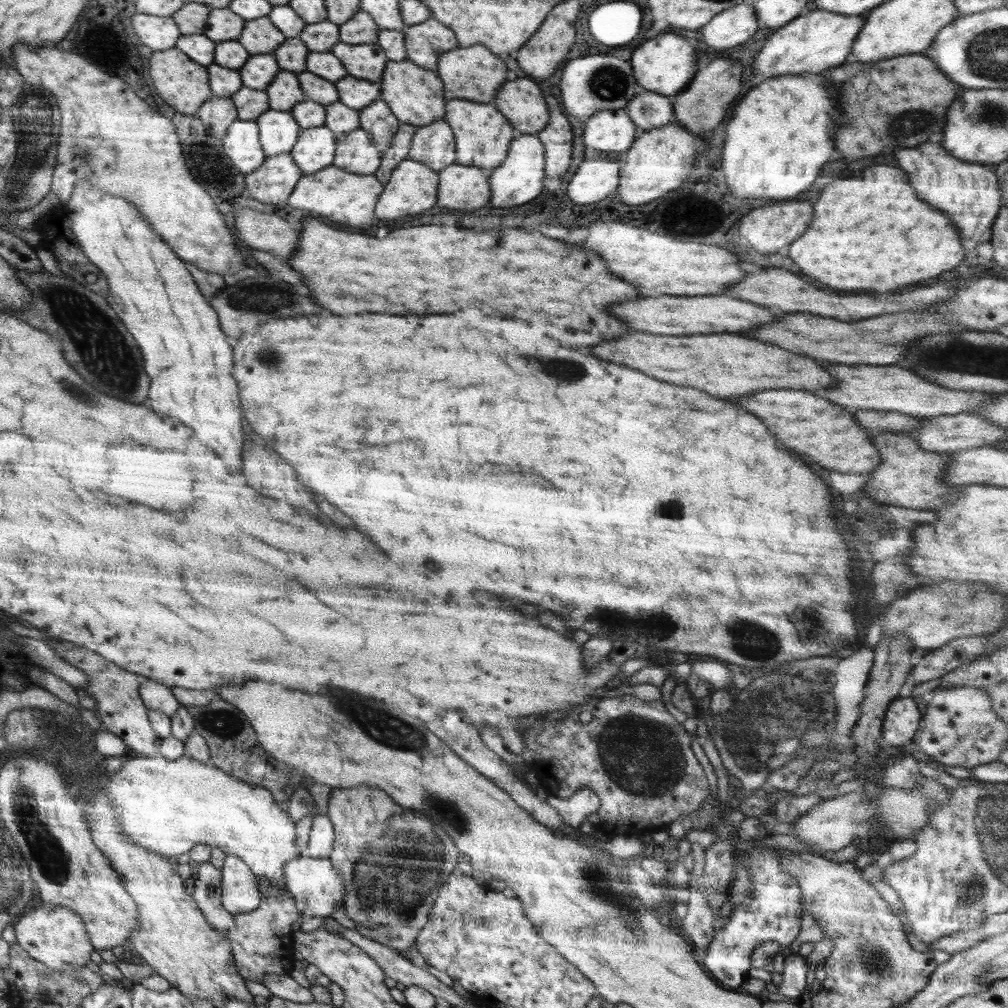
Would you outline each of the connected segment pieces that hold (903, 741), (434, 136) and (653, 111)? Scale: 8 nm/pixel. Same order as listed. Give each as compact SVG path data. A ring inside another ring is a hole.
M898 697L889 704L881 735L890 746L902 746L913 742L922 722L922 707L913 697Z
M444 120L417 127L407 159L429 165L435 172L444 171L454 162L454 136Z
M646 90L636 95L625 111L632 122L644 131L664 126L675 116L672 97Z

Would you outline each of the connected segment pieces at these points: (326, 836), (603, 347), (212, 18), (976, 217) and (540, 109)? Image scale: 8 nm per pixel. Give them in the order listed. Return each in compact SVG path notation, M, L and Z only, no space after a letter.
M315 814L309 832L309 841L304 856L312 858L328 858L334 850L334 822L326 815Z
M630 332L618 340L596 346L594 356L612 360L614 364L640 368L642 372L648 372L648 376L656 376L660 380L668 380L680 386L686 384L720 398L736 398L742 394L768 390L768 388L818 390L818 388L828 388L836 384L836 380L832 380L832 375L826 372L814 358L800 356L800 354L776 348L772 344L760 344L758 340L736 336L736 334L656 336L648 332Z
M211 8L203 34L212 36L212 40L217 43L222 43L222 40L238 40L245 26L244 17L236 16L232 10Z
M932 142L920 144L916 148L894 150L894 156L898 160L898 166L910 174L910 184L918 192L918 198L942 210L962 232L960 238L966 250L976 248L980 242L990 242L991 226L1002 204L998 177L993 166L957 159L944 150L944 145Z
M528 78L504 84L500 96L496 96L496 106L512 120L513 126L516 124L516 132L523 135L536 135L550 122L550 109L544 96Z

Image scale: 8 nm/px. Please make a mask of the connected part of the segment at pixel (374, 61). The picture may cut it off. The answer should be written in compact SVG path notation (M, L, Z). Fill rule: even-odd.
M378 41L356 45L339 42L334 45L331 53L341 60L348 74L364 80L376 80L379 84L382 83L383 72L390 62Z

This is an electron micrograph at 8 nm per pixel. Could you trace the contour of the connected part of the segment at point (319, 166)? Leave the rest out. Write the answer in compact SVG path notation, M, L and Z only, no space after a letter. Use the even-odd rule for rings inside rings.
M324 124L300 132L299 141L289 154L295 159L303 175L312 175L334 163L337 149L338 138L335 132Z

